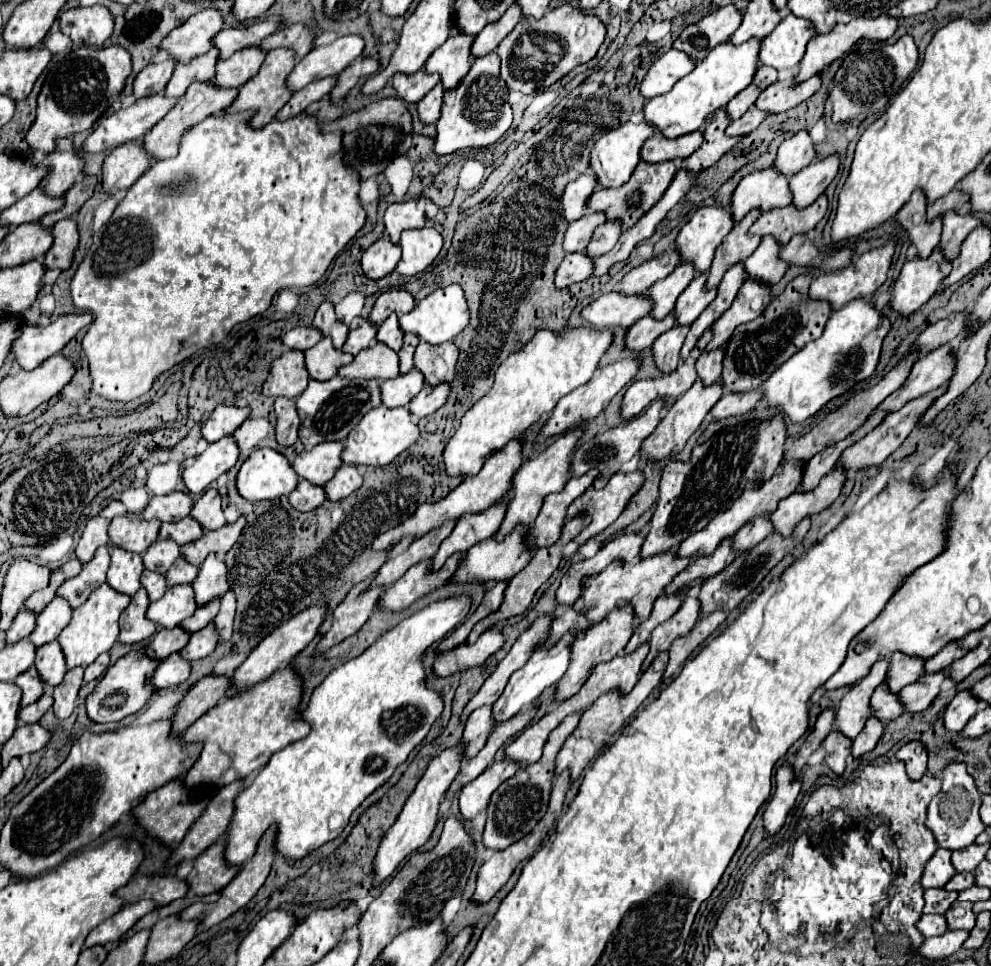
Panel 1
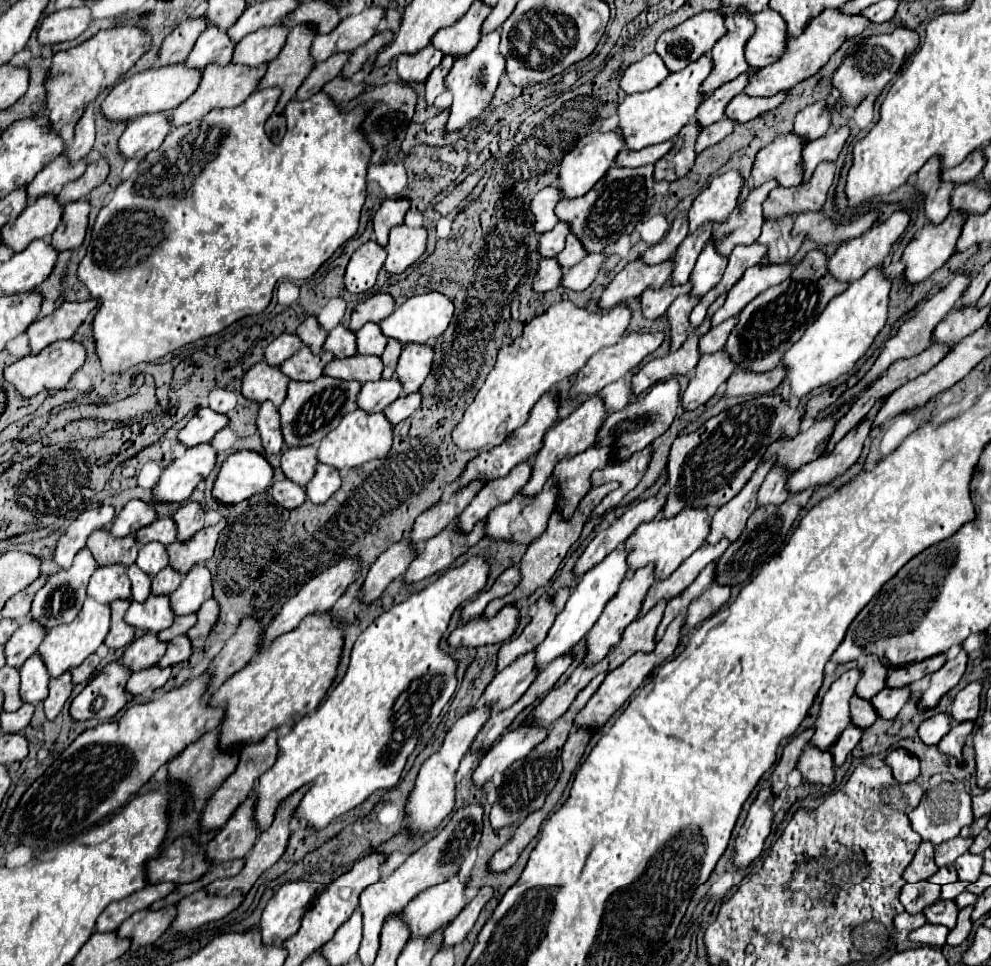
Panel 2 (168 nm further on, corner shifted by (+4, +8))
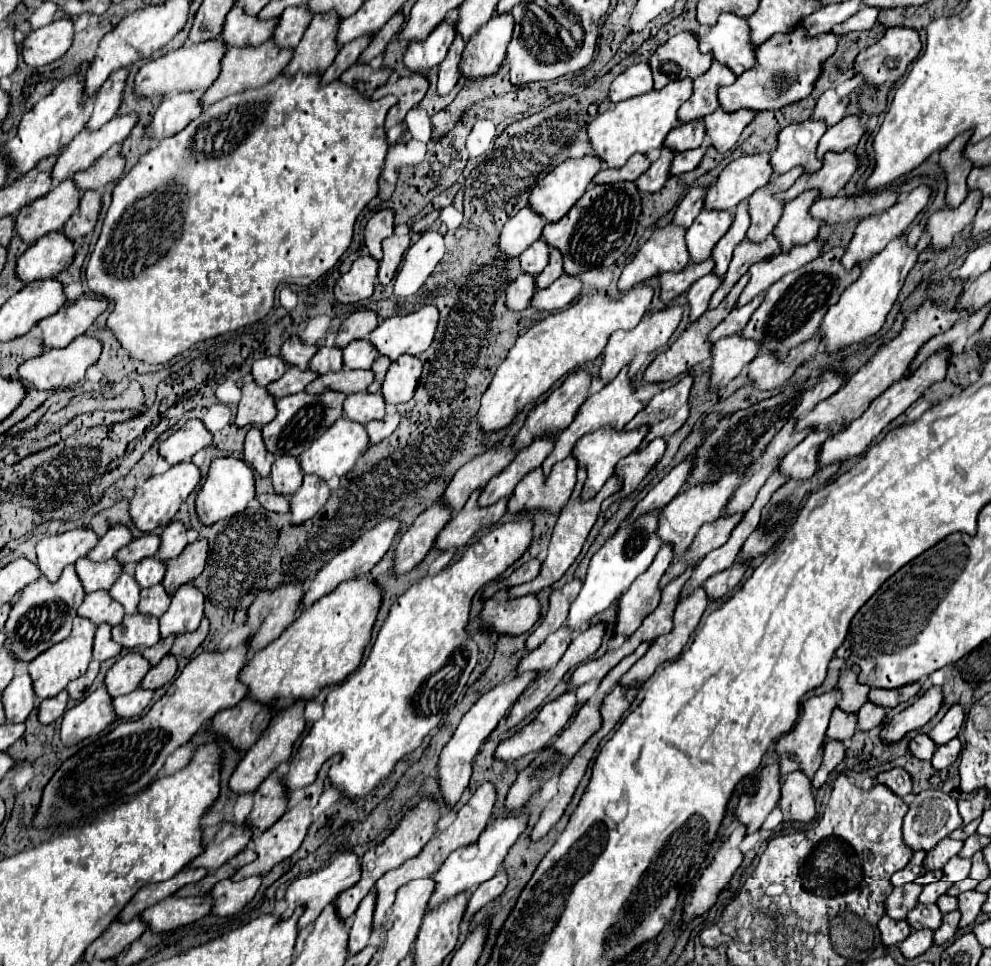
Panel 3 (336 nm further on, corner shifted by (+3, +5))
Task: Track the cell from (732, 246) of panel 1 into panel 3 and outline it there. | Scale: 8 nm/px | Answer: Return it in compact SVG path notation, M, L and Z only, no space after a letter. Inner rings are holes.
M793 168L781 176L773 176L769 180L769 184L759 188L747 200L749 216L751 216L751 226L749 226L747 236L745 236L747 240L761 242L773 232L775 224L779 222L779 218L783 214L783 204L779 200L775 200L775 194L789 190L799 176L801 176L801 168Z

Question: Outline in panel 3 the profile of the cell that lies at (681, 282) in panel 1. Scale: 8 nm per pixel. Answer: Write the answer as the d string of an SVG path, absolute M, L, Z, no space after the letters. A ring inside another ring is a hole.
M701 210L697 220L691 224L691 228L685 234L691 264L699 264L701 260L707 260L711 256L713 244L729 230L731 218L725 210Z

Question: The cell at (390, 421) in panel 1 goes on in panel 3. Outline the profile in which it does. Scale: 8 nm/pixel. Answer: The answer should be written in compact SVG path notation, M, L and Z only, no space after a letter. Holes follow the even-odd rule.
M341 418L337 420L325 434L321 434L309 450L305 450L301 454L301 470L303 474L317 474L323 476L323 480L329 478L341 478L345 476L355 464L357 460L369 450L369 436L367 436L367 428L359 422L353 422L349 418Z

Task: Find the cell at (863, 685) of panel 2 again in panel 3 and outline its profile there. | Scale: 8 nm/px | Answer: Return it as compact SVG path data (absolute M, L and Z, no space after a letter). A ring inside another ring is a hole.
M851 666L851 668L847 668L847 670L841 674L841 678L839 678L839 684L837 684L837 686L839 686L841 692L843 692L839 708L845 710L845 712L857 712L857 710L869 700L869 690L871 690L871 688L869 688L867 684L861 684L861 682L857 680L859 672L861 672L859 666Z

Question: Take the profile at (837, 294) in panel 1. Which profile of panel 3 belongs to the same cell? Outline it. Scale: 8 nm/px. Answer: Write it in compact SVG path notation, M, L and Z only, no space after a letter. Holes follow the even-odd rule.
M919 186L919 188L915 188L905 200L899 200L897 204L893 204L893 206L889 208L889 212L883 212L881 216L871 216L869 220L861 220L859 226L855 228L853 240L849 242L849 246L847 246L847 250L845 250L843 258L841 258L841 264L845 266L845 270L853 270L857 264L859 264L859 268L863 268L863 266L865 266L871 258L875 258L891 240L899 238L899 236L907 230L907 226L915 220L915 216L925 208L927 200L929 200L929 188L927 188L927 186Z

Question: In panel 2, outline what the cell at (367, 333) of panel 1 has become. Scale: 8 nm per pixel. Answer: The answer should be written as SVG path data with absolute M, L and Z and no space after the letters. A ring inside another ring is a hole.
M338 325L328 333L328 339L324 341L324 351L330 351L336 359L352 357L356 353L356 335L348 327Z

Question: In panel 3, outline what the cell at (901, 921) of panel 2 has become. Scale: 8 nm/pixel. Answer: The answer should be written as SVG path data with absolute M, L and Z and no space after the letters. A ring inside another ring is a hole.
M883 916L879 920L879 932L885 946L897 946L911 934L911 926L905 920L893 920L889 916Z

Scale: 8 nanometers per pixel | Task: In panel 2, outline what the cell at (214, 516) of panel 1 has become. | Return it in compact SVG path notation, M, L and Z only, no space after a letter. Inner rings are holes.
M186 503L174 513L172 519L178 531L176 541L186 541L204 527L204 509L198 503Z

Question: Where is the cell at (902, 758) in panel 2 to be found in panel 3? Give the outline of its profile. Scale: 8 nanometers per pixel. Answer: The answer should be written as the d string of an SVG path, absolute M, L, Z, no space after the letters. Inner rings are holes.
M891 768L891 770L879 772L875 782L881 782L881 784L889 786L899 796L907 796L913 790L913 780L911 780L909 772L905 772L903 768Z

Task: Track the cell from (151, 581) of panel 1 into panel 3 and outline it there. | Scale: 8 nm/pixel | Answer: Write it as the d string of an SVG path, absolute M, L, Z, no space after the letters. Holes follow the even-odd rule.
M125 570L121 574L121 578L117 578L117 582L111 586L111 596L123 604L125 608L125 614L133 614L137 612L137 604L139 604L139 584L135 580L135 574L133 570Z

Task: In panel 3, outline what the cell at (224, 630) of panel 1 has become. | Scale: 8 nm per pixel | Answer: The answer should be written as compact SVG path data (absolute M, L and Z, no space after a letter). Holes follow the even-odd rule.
M203 618L197 630L193 630L193 632L189 632L189 634L183 634L183 636L179 636L179 638L175 640L175 644L173 644L171 652L173 652L175 656L191 658L191 656L193 656L193 652L195 652L195 648L205 640L207 632L209 632L209 620L207 620L207 618Z

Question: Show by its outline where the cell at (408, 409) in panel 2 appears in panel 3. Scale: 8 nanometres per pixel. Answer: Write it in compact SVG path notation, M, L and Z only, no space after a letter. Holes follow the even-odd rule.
M395 412L395 414L385 416L383 420L371 420L371 422L367 422L367 432L369 432L371 444L377 444L383 438L387 438L399 426L399 420L401 420L401 414Z

